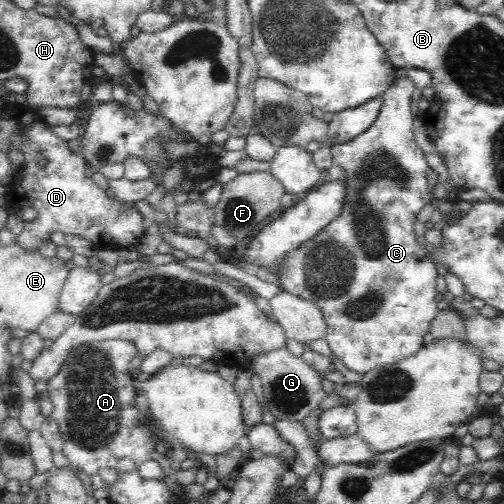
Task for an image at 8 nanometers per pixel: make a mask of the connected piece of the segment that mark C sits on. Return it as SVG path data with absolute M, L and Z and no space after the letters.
M406 74L405 76L396 76L390 86L380 95L382 104L376 121L372 122L362 134L358 134L356 138L348 140L344 144L332 144L330 146L333 164L338 165L344 173L344 204L342 210L327 227L316 238L305 242L300 248L288 253L285 262L285 271L279 276L283 290L312 302L320 308L324 321L328 325L327 344L330 345L334 357L340 359L340 362L352 370L362 375L373 369L383 369L386 366L396 364L405 358L416 356L420 352L423 345L423 339L429 333L432 320L439 314L437 308L437 270L435 262L431 259L429 253L420 247L417 237L414 235L414 222L416 214L422 210L422 206L431 204L432 188L428 186L428 178L426 171L429 169L426 163L426 157L421 148L416 145L418 140L415 135L414 118L411 111L412 92L414 92L414 81Z

